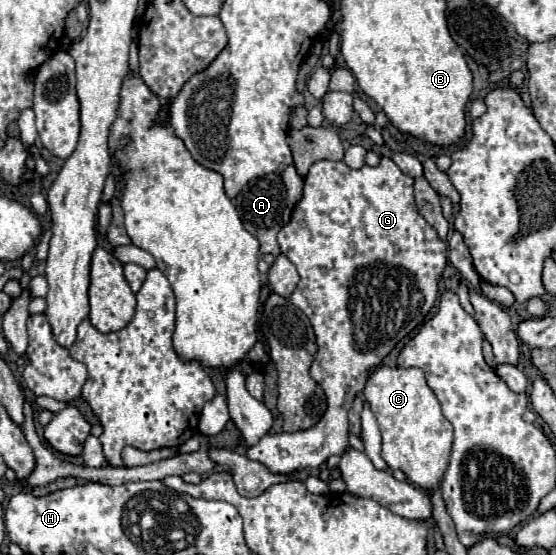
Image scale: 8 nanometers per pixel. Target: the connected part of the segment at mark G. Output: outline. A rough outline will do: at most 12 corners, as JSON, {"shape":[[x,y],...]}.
{"shape":[[383,157],[317,161],[279,231],[311,321],[317,425],[273,473],[349,445],[369,371],[433,309],[447,243]]}

